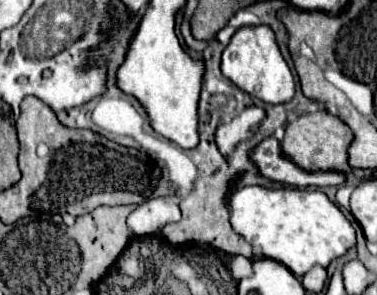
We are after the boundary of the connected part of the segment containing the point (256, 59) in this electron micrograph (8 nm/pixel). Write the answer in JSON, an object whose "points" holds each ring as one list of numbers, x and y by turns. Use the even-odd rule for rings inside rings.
{"points":[[267,25,237,29,237,33,231,37,229,45,223,51,221,71,239,89,243,89,245,93,249,93,265,103,279,105,279,103,287,103,293,99,293,93,295,93,293,73,277,47,275,33]]}

